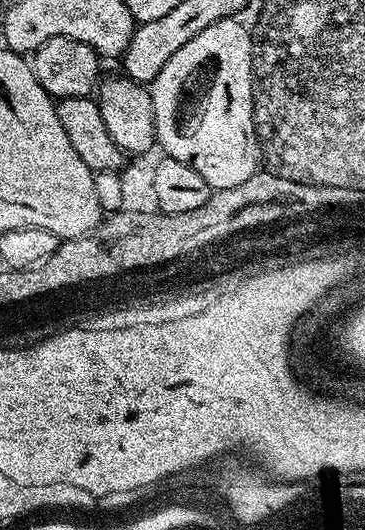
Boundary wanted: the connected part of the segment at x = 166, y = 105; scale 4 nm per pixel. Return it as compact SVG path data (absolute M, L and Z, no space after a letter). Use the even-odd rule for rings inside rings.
M238 18L221 20L208 26L208 30L200 30L200 34L196 34L196 38L184 42L184 46L180 46L180 50L176 50L176 54L172 54L172 58L168 58L168 62L164 62L164 70L160 70L158 77L149 81L148 84L154 111L154 138L157 147L159 149L162 147L164 150L162 152L167 157L186 164L196 174L200 174L201 178L204 178L204 182L214 190L239 187L260 171L260 149L258 135L254 129L254 45L251 29L245 28L240 21L241 19Z

